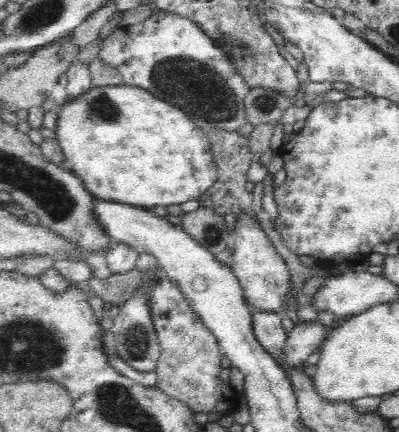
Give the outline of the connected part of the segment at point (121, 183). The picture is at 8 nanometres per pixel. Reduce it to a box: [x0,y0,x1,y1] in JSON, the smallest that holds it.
[54,84,218,211]

